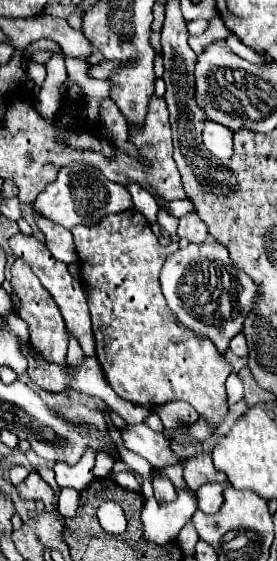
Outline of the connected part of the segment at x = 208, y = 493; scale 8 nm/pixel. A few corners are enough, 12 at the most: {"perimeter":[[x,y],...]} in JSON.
{"perimeter":[[205,484],[195,494],[205,514],[221,506],[225,484]]}

